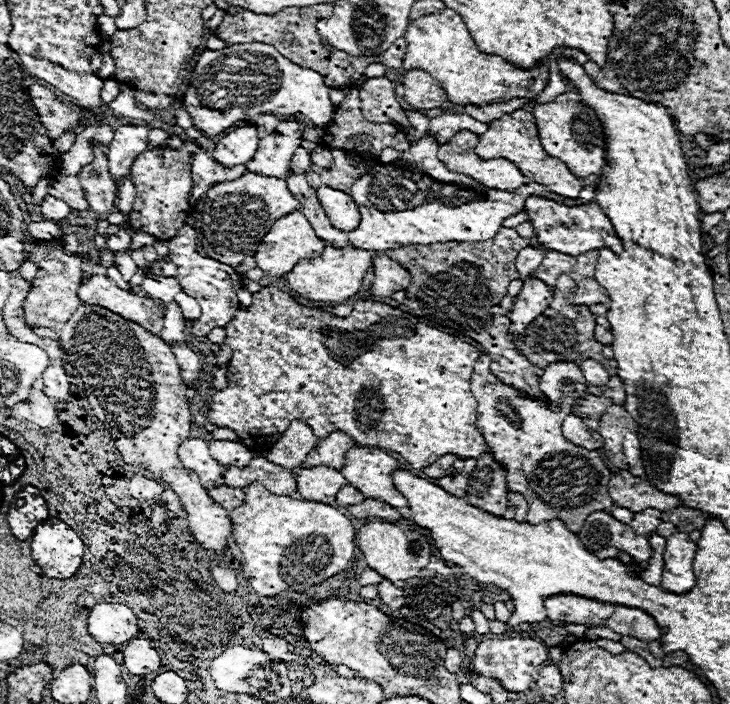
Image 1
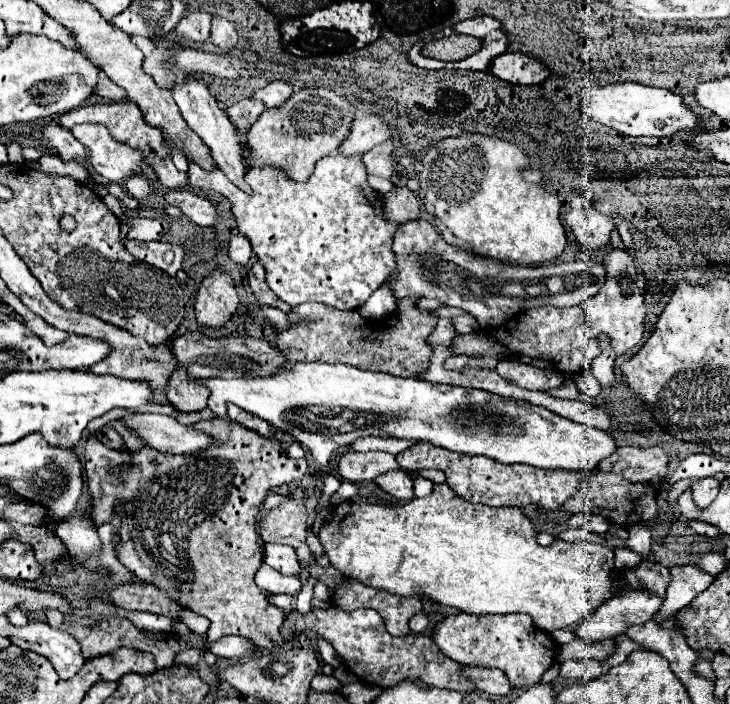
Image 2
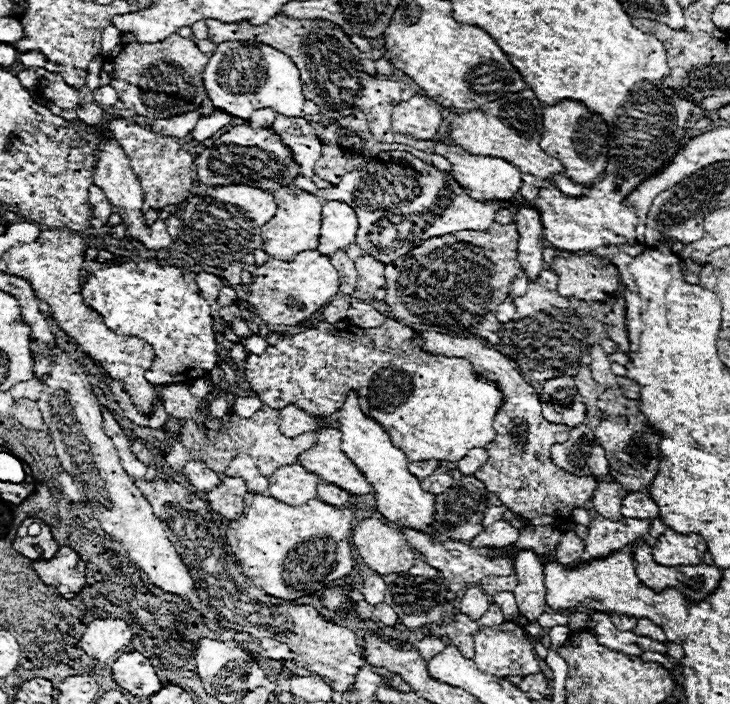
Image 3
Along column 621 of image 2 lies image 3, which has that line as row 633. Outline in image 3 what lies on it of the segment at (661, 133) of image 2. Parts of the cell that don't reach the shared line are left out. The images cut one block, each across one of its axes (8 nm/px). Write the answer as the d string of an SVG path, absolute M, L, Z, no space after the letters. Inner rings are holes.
M94 620L88 624L86 632L82 634L82 650L100 662L108 662L114 658L116 652L124 650L132 640L132 632L126 626L124 620Z

